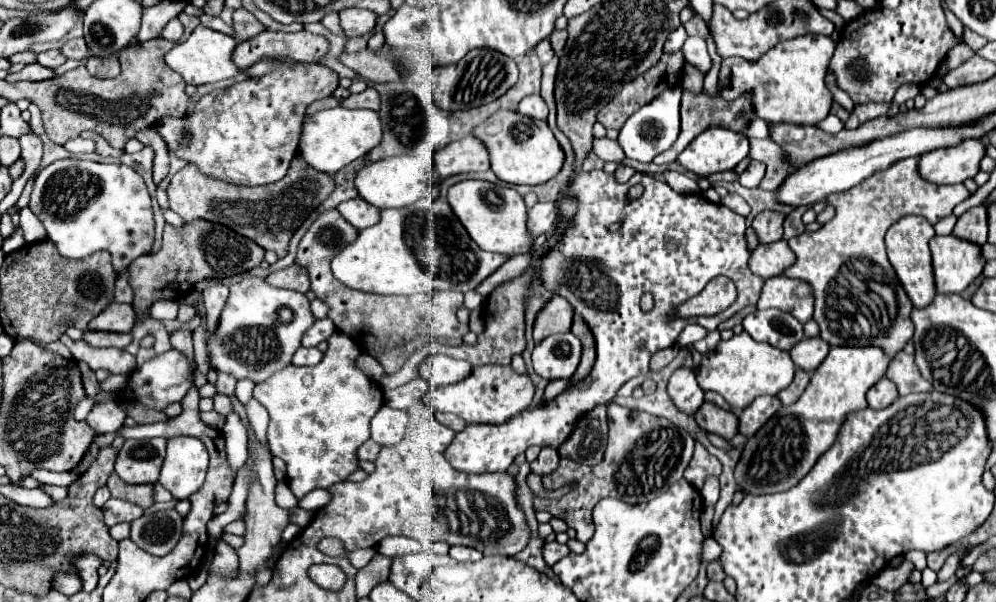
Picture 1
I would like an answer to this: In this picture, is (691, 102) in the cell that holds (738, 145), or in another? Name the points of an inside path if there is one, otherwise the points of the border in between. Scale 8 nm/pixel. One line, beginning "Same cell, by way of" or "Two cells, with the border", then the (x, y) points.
Two cells, with the border (676, 162), (683, 149), (695, 137), (698, 137), (703, 131), (711, 127), (724, 127), (731, 129), (731, 131), (745, 134)

